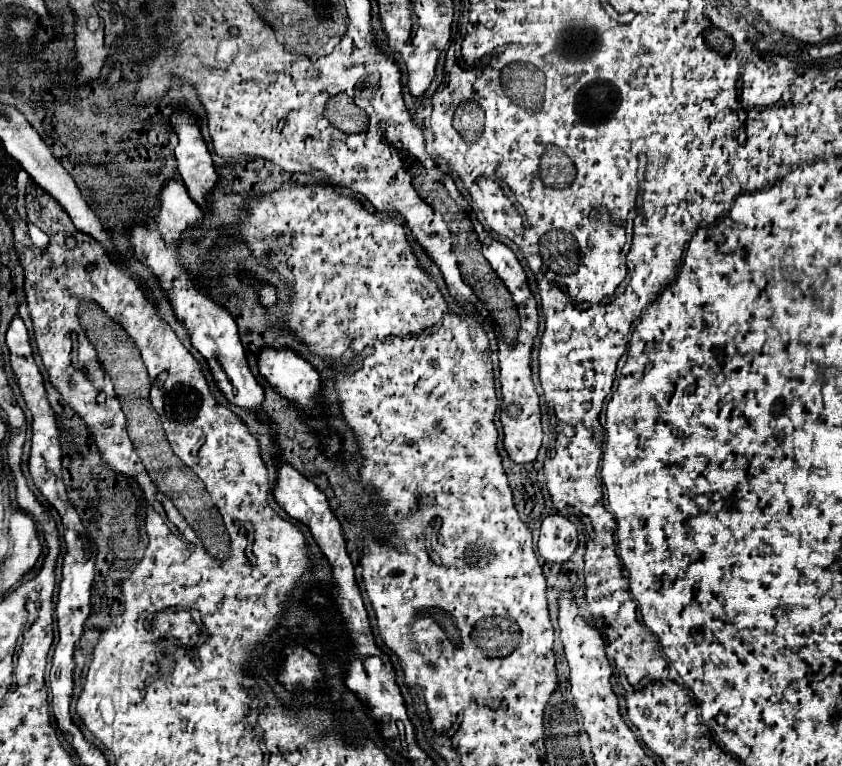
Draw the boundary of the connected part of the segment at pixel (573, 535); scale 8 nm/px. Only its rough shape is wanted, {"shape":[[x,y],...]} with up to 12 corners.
{"shape":[[559,515],[541,523],[539,553],[551,563],[577,549],[575,525]]}

